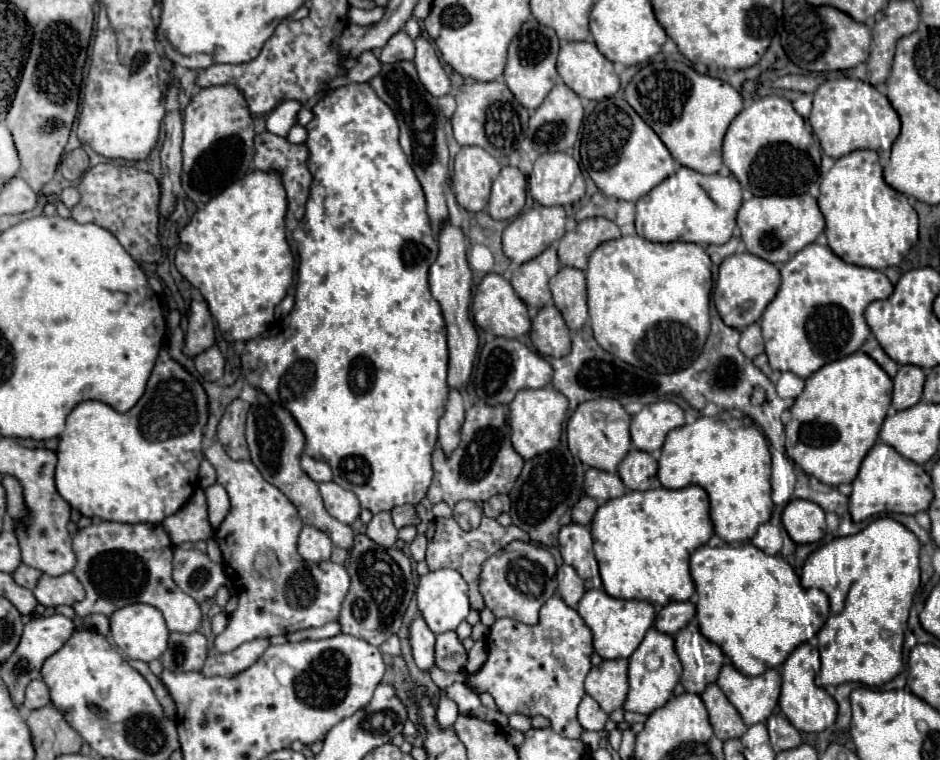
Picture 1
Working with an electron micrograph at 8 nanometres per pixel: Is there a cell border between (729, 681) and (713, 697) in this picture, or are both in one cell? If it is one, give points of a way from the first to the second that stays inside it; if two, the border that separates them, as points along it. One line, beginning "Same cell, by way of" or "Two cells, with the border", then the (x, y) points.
Two cells, with the border (715, 683), (720, 686), (728, 701), (736, 708), (736, 711), (749, 728)

